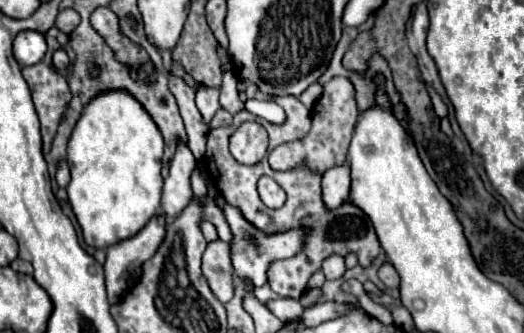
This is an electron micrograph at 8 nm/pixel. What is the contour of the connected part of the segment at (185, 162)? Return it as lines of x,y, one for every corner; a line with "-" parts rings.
177,141
177,149
169,163
169,177
165,179
163,197
161,197
161,207
167,215
177,217
183,211
183,207
189,203
189,199
193,197
189,177
195,165
197,161
191,149
187,147
187,143

